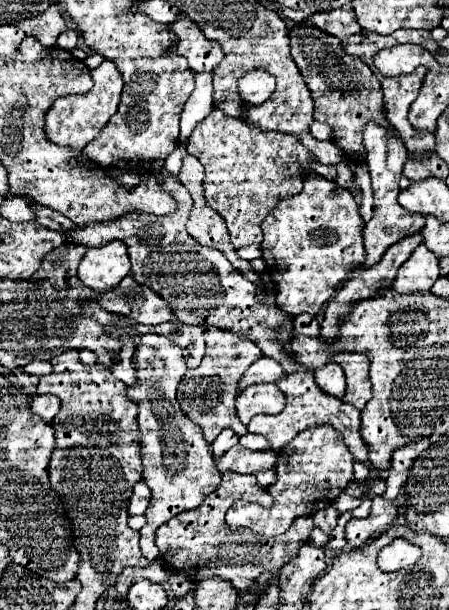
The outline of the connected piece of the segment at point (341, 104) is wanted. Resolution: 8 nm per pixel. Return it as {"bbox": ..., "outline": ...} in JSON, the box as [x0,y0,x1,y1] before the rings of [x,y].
{"bbox":[290,24,384,158],"outline":[[[296,24],[290,30],[290,48],[292,60],[298,66],[300,74],[314,100],[314,120],[324,122],[332,128],[332,142],[348,152],[352,158],[364,158],[362,144],[362,126],[366,120],[384,122],[384,102],[380,82],[372,74],[372,70],[358,58],[344,52],[342,42],[324,30],[308,24]]]}

